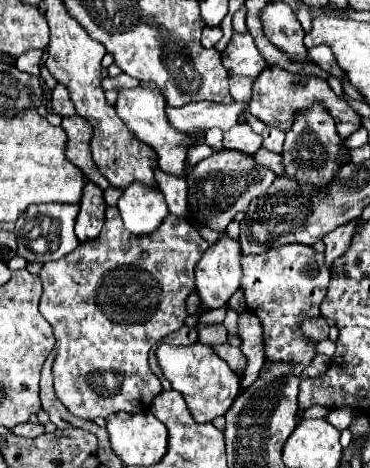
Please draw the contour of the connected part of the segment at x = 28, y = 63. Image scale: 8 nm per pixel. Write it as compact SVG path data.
M42 49L42 51L28 51L28 53L24 53L24 55L20 55L20 57L16 59L16 67L18 67L20 71L24 71L24 73L30 73L30 75L40 77L38 65L40 65L44 53L46 53L46 49Z

